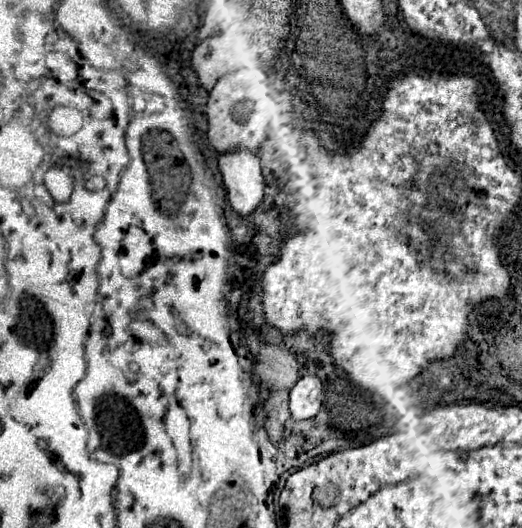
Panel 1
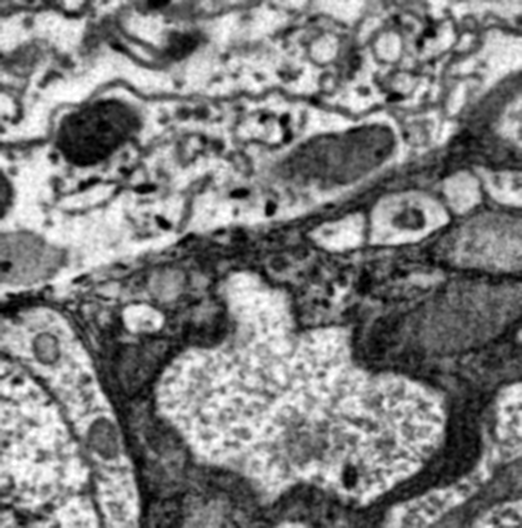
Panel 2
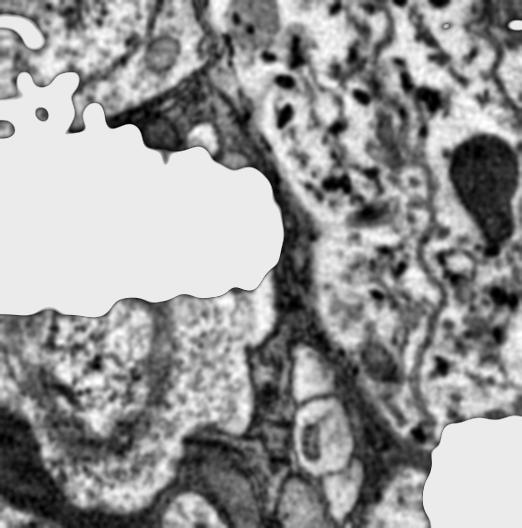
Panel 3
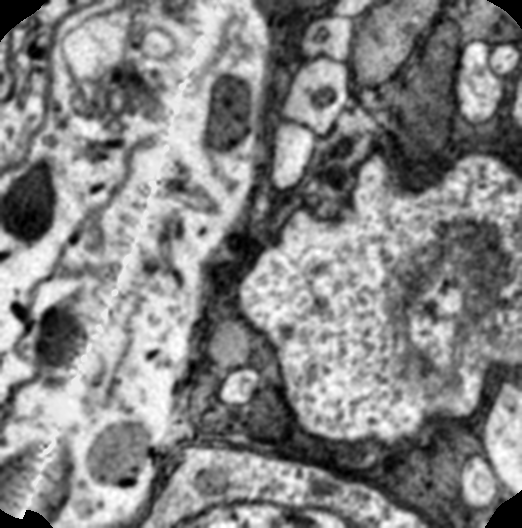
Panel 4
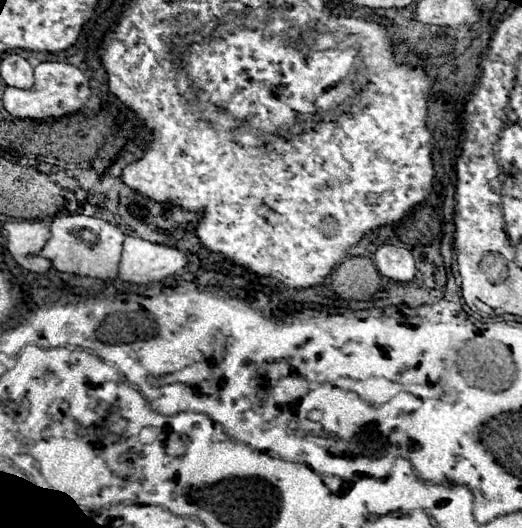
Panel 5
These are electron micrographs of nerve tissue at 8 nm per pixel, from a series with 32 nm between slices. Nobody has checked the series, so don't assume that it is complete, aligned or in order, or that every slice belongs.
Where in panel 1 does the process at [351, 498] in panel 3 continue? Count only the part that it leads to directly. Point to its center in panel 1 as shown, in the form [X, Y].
[219, 50]

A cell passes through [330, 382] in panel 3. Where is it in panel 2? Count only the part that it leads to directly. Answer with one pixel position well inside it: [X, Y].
[349, 232]

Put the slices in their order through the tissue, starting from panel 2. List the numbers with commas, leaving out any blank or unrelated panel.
2, 1, 4, 5, 3

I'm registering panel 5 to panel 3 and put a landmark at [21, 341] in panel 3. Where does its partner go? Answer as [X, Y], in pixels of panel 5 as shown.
[295, 14]

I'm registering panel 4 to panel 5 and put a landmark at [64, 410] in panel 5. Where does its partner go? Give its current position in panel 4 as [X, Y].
[157, 50]

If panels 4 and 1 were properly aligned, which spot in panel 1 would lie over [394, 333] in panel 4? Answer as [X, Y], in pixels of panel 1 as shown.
[408, 262]

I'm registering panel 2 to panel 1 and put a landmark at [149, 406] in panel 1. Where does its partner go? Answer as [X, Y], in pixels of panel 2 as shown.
[114, 163]

